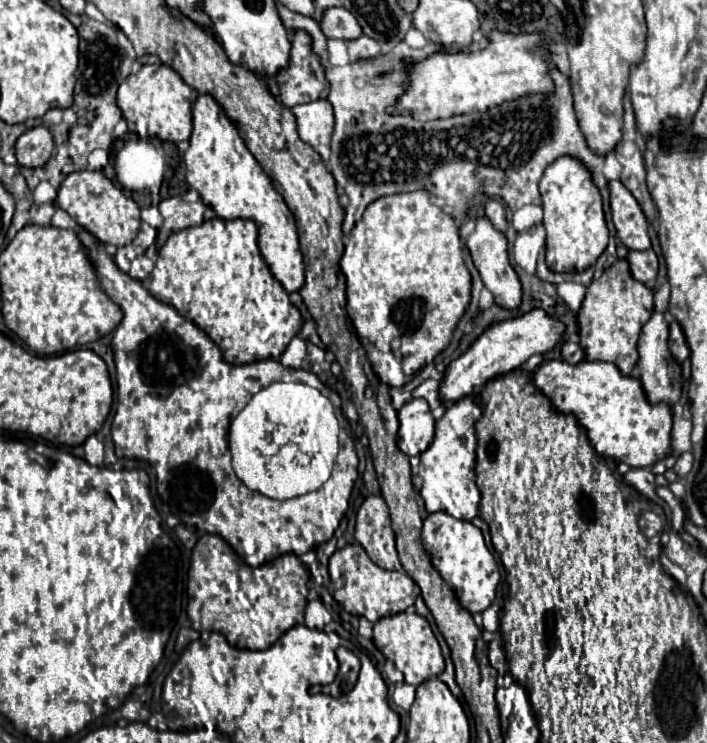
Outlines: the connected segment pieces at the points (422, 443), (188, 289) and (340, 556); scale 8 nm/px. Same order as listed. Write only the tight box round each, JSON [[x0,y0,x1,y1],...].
[[399,399,435,457],[147,217,303,365],[329,543,415,623]]

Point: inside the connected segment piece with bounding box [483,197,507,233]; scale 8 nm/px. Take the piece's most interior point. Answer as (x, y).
(493, 209)

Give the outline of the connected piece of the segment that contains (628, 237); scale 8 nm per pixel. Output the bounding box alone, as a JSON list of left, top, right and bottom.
[609,181,651,251]

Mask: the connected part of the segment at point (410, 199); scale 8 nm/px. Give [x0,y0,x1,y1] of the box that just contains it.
[341,191,471,387]

